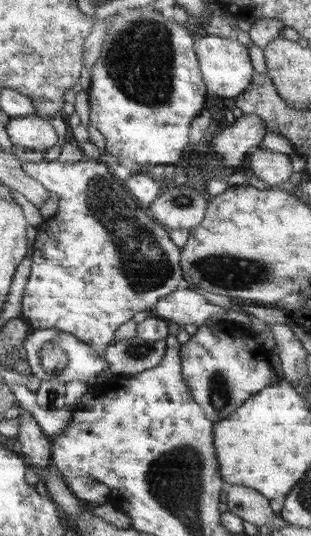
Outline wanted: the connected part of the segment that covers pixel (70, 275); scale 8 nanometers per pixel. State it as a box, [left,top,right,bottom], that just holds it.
[21,159,189,352]

